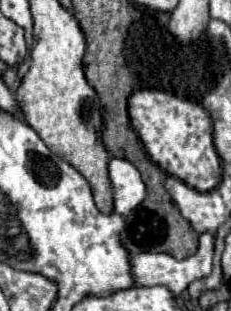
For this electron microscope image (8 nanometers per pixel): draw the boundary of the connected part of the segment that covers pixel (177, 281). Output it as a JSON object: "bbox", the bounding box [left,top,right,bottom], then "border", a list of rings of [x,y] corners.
{"bbox":[132,233,214,295],"border":[[[204,233],[200,237],[198,251],[192,257],[184,259],[184,261],[176,261],[172,255],[166,255],[166,253],[138,253],[138,255],[132,255],[132,273],[134,273],[134,279],[136,279],[138,285],[146,285],[146,287],[164,285],[174,295],[180,295],[192,281],[210,275],[210,271],[212,271],[212,253],[214,253],[214,237],[210,233]]]}

